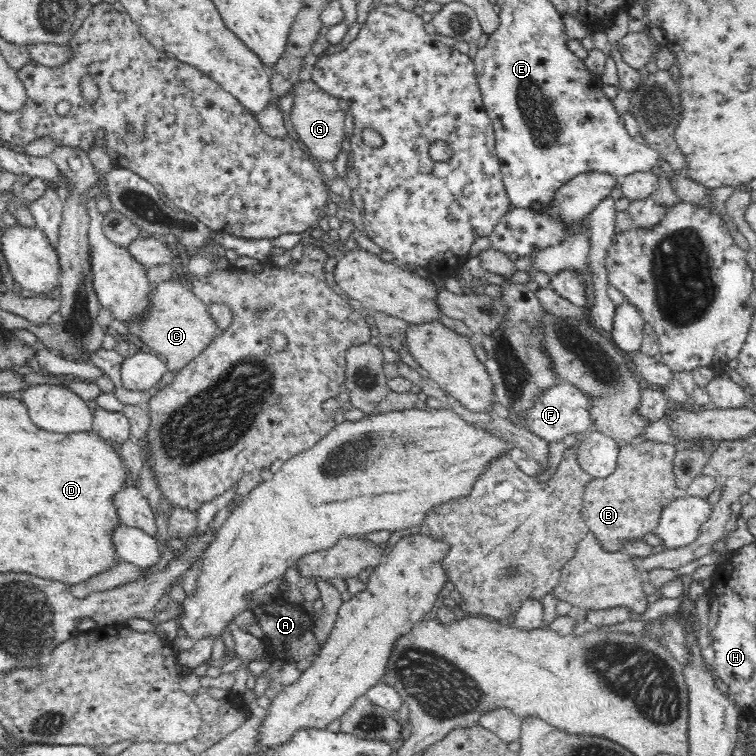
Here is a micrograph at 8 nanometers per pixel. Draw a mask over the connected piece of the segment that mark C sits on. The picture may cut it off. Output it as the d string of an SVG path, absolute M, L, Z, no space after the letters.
M174 278L173 281L154 285L152 308L148 316L128 326L127 330L140 338L150 349L166 357L167 371L175 374L204 353L208 346L218 343L222 330L208 308L209 305L190 290L186 290L181 282Z

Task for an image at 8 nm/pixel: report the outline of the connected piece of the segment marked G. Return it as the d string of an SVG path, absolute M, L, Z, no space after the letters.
M313 80L299 81L295 86L294 102L287 119L295 128L296 138L316 162L335 160L341 149L340 143L345 134L346 122L346 115L338 105L338 98L321 89Z

